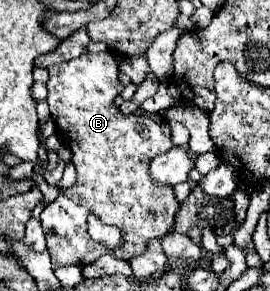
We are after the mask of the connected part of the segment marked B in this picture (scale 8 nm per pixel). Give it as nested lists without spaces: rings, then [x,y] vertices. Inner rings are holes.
[[[86,52],[74,60],[50,66],[48,72],[48,94],[66,94],[50,110],[56,134],[60,132],[62,142],[72,150],[72,164],[78,172],[76,184],[62,190],[40,216],[54,268],[64,264],[90,264],[110,252],[90,238],[90,214],[98,214],[104,224],[114,224],[124,230],[124,246],[114,250],[116,258],[130,260],[142,256],[148,240],[164,238],[172,230],[176,212],[180,210],[174,190],[156,184],[148,172],[152,158],[172,148],[170,124],[156,120],[158,116],[124,116],[116,110],[114,98],[120,96],[124,84],[118,80],[118,62],[110,52]],[[70,94],[78,94],[78,102]]]

